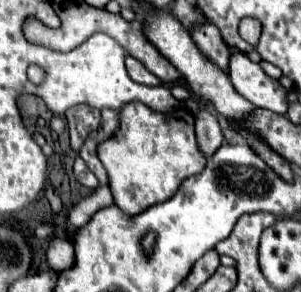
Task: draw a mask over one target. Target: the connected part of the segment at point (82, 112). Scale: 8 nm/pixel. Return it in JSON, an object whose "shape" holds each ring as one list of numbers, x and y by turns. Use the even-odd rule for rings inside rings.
{"shape":[[74,106,66,112,66,120,68,120,68,130,70,130,70,144,72,150,78,154,82,142,86,140,86,136,94,130,98,130,100,126,100,112,90,108,90,106]]}

